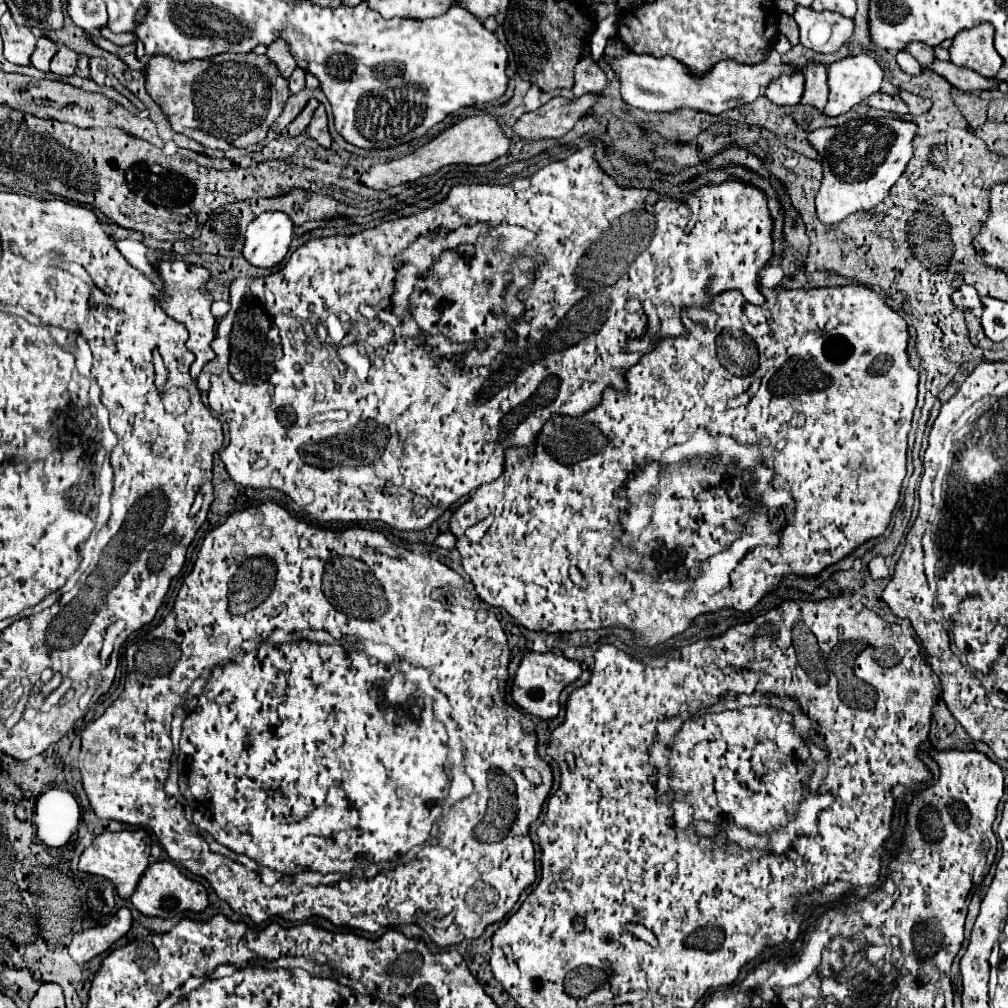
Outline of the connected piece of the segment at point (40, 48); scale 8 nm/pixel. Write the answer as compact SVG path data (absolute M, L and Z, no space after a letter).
M39 33L37 47L35 47L33 55L31 55L31 65L37 67L37 69L41 69L41 71L47 71L49 69L49 61L51 61L51 57L55 53L57 53L57 43L51 41L47 35Z

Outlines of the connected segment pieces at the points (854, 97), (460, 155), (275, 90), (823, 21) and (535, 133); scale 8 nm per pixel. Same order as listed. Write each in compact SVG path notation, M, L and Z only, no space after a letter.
M867 53L849 55L829 65L829 103L825 115L847 113L853 105L877 93L883 83L883 67Z
M481 111L479 115L465 117L465 119L457 121L453 127L445 129L441 135L437 135L435 139L425 143L423 147L415 149L411 155L373 165L361 177L361 181L373 189L389 189L395 185L417 181L423 175L433 175L435 171L439 171L439 167L445 167L451 163L469 163L469 165L491 163L493 159L505 155L509 151L509 147L511 147L511 137L503 131L497 117L491 115L489 111Z
M221 53L209 59L191 59L191 61L175 61L169 55L155 55L147 65L147 91L161 105L161 109L169 115L169 121L175 131L185 133L197 143L227 151L231 147L249 147L253 143L261 143L285 107L289 99L287 79L281 75L279 67L269 61L267 55L249 53Z
M797 5L793 19L801 31L801 45L817 53L839 51L855 33L853 19L847 19L833 11L815 11Z
M585 93L571 101L565 97L553 97L539 109L521 115L511 133L517 133L525 141L563 137L567 131L575 127L575 123L581 117L585 117L591 111L591 107L599 101L599 97L601 95L597 93Z

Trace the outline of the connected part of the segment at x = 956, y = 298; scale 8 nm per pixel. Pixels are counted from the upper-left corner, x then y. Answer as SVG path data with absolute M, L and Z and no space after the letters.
M961 285L953 295L951 295L953 305L957 305L959 309L975 309L981 307L981 299L977 295L977 291L969 285Z

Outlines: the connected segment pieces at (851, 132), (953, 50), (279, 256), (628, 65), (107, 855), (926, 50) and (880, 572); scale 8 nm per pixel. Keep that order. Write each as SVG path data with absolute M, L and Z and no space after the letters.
M899 117L857 119L839 127L821 127L811 133L811 145L823 157L823 183L817 193L817 217L823 225L837 225L847 215L873 209L887 197L891 187L913 157L917 125Z
M989 23L959 31L953 39L953 45L949 47L951 61L959 67L973 69L987 79L995 79L1003 65L1003 59L993 47L993 37L995 27Z
M265 211L245 231L243 257L257 267L281 263L293 239L293 221L283 211Z
M637 53L617 57L609 65L621 79L623 101L627 101L633 107L639 107L643 111L677 111L681 107L689 107L711 115L719 115L739 105L753 103L761 95L761 91L769 85L769 81L793 69L793 63L775 65L771 61L763 61L755 65L741 65L735 61L719 61L707 73L695 75L687 69L687 65L679 63L673 57L653 57Z
M135 829L135 831L105 831L93 839L93 843L81 853L79 859L79 871L91 873L91 875L101 875L113 881L119 897L127 899L137 887L139 877L149 865L149 855L151 855L151 835L145 829Z
M909 43L909 45L905 45L905 49L903 49L903 51L911 53L911 55L921 63L921 67L923 67L923 69L931 67L931 61L935 59L935 55L933 55L933 47L923 45L923 43Z
M877 555L869 561L869 571L873 577L887 577L889 571L887 571L887 563L885 563L885 557L883 555Z

